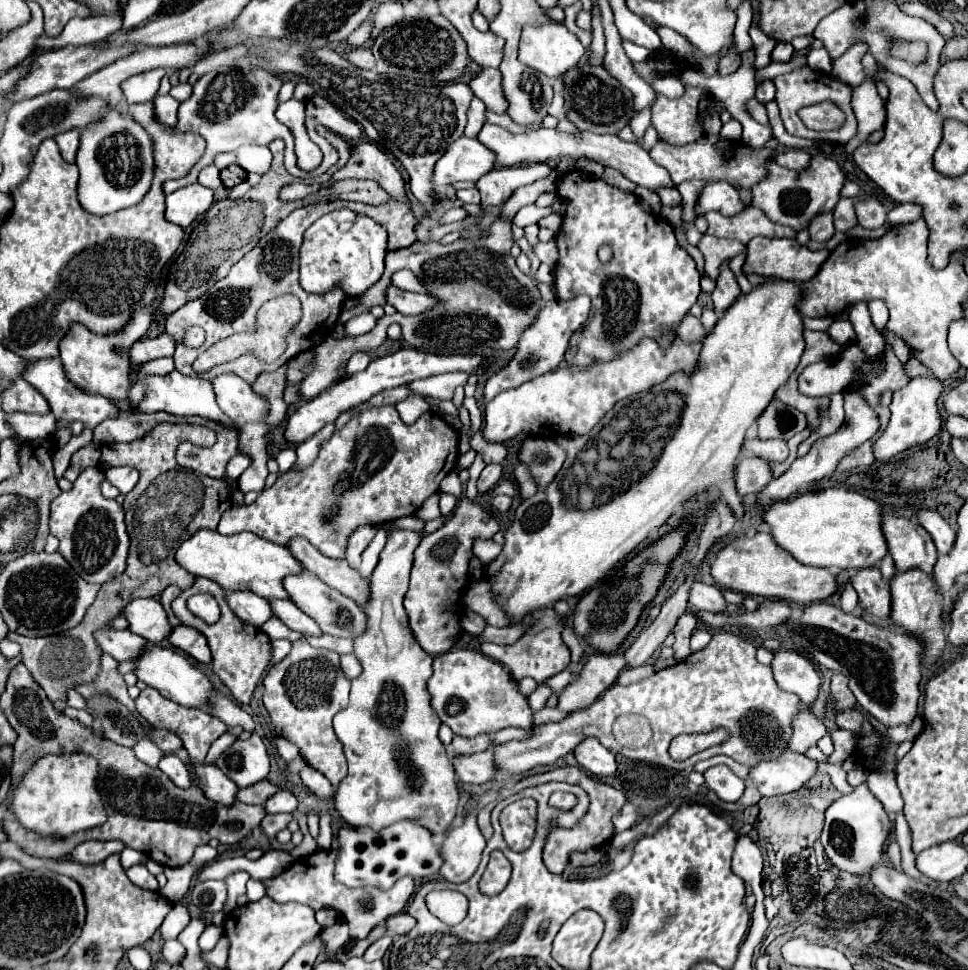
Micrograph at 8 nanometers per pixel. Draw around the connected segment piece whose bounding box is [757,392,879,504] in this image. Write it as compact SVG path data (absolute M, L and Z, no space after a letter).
M845 392L845 412L847 412L847 418L845 418L845 424L839 428L839 432L835 432L833 436L827 436L827 438L819 438L811 450L807 452L807 456L801 456L797 458L789 470L785 474L781 474L779 478L775 478L771 484L767 484L761 494L757 494L757 502L763 504L763 502L769 502L769 500L787 500L791 494L795 494L803 484L809 484L813 480L821 480L823 476L835 472L839 460L851 452L853 448L857 448L859 444L863 444L865 440L869 440L877 430L879 430L879 420L877 420L877 414L875 410L855 392Z

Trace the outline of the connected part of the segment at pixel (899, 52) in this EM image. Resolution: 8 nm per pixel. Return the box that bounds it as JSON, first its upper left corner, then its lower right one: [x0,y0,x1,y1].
[891,40,927,64]

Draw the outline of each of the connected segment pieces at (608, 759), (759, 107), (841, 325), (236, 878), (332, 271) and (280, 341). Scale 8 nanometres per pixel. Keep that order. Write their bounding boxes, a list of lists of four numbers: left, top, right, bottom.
[[575,738,617,778],[747,98,767,124],[827,318,855,344],[225,872,251,912],[299,208,387,298],[193,294,301,372]]

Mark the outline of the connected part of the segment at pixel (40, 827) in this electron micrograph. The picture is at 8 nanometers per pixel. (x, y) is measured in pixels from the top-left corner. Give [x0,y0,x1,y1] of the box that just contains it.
[11,756,107,836]

